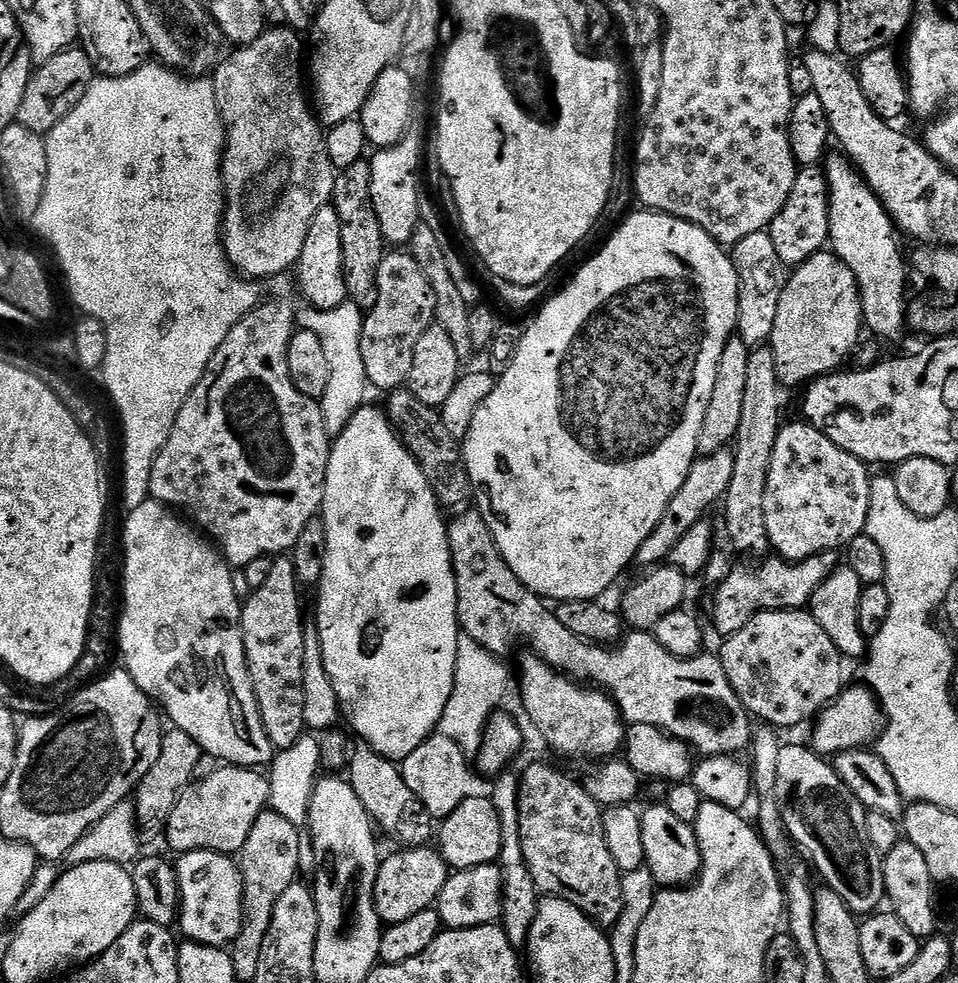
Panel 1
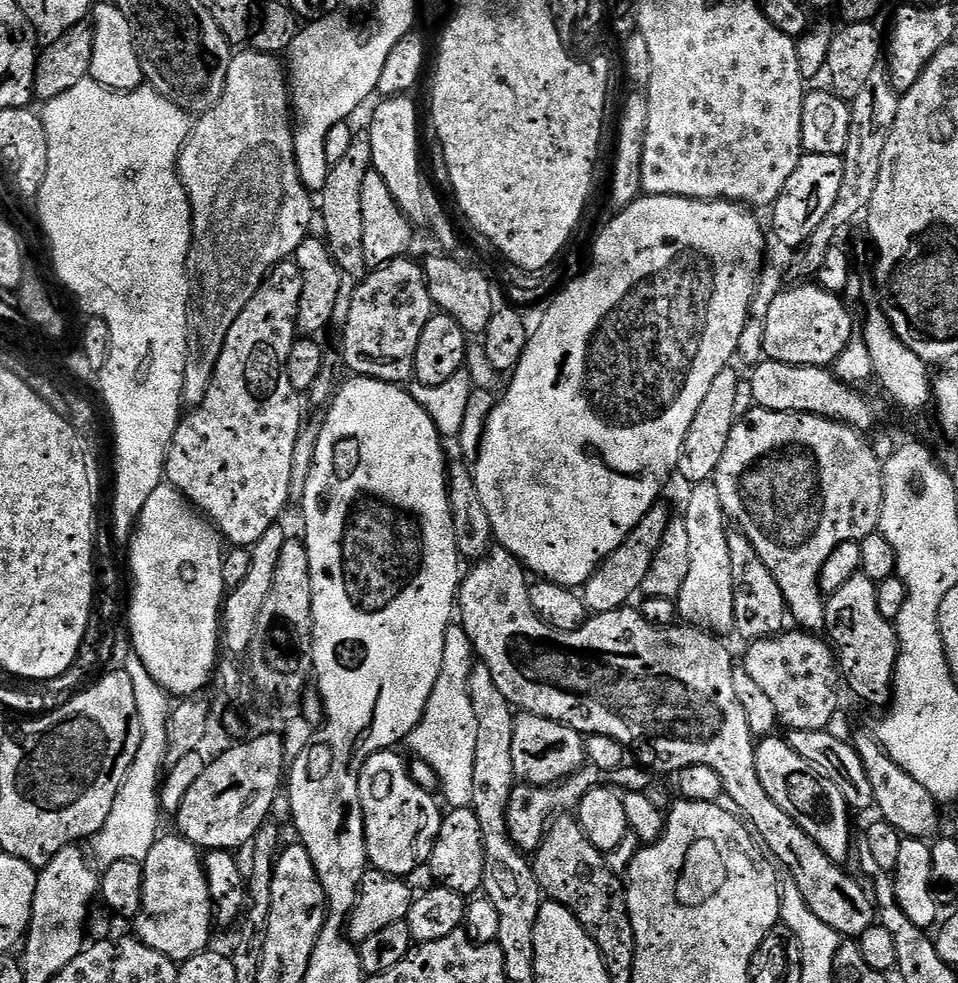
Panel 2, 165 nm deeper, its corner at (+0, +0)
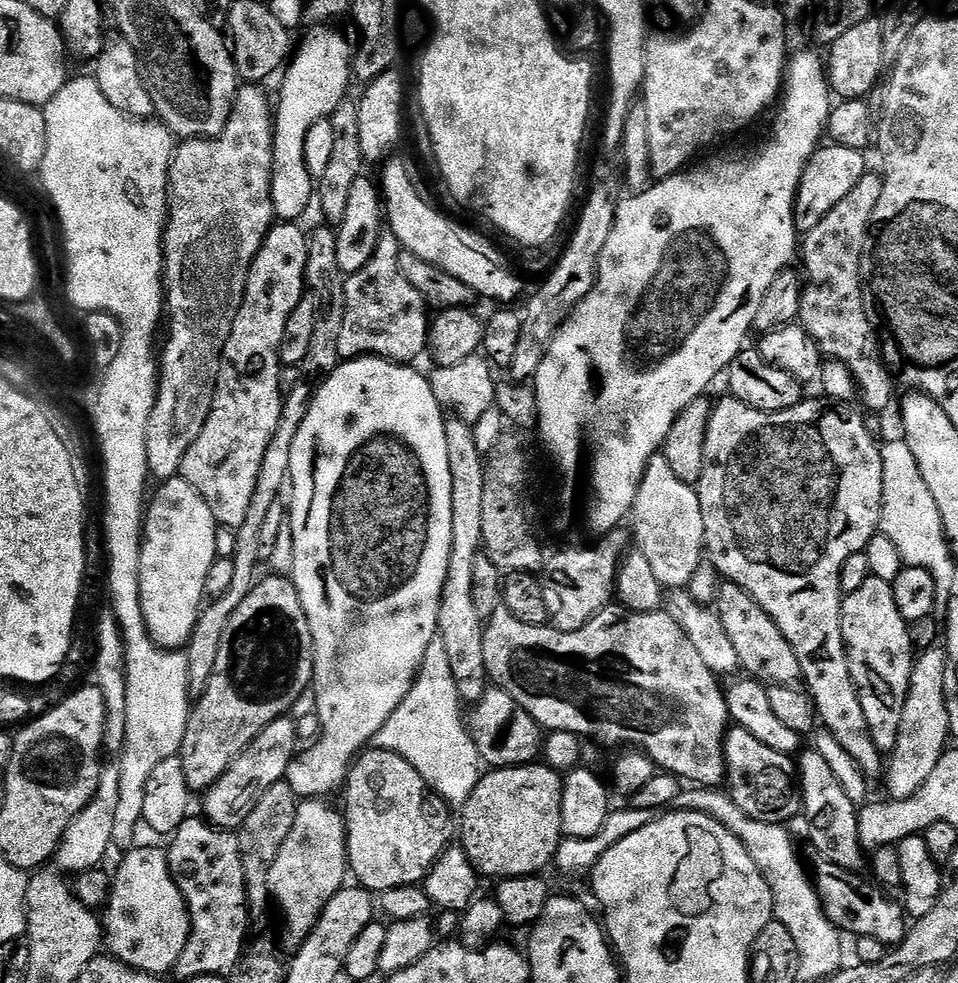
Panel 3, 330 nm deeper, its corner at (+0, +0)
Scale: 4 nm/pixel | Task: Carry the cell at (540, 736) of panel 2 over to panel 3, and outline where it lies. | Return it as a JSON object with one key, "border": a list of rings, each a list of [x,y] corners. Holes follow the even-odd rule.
{"border":[[[495,686],[489,687],[488,691],[471,705],[471,708],[472,713],[469,711],[466,716],[468,732],[471,734],[480,759],[485,765],[491,766],[493,769],[514,767],[533,763],[541,755],[542,729],[540,725],[517,700],[510,698],[510,694],[506,690]]]}

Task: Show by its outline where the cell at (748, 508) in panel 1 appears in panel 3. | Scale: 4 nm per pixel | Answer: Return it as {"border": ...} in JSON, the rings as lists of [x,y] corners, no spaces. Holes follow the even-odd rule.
{"border":[[[727,582],[719,585],[718,611],[722,627],[738,653],[740,672],[745,677],[758,680],[765,686],[796,686],[801,683],[802,666],[798,666],[794,646],[790,646],[782,630],[778,630],[778,622],[774,622],[774,618],[770,618],[770,614],[766,614],[766,610],[762,610],[762,606],[742,590],[742,586]]]}

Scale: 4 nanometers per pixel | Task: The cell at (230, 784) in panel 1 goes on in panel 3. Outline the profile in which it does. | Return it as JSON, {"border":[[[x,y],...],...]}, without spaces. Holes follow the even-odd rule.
{"border":[[[292,718],[270,722],[270,726],[266,726],[266,730],[262,730],[262,734],[258,734],[258,738],[254,738],[248,749],[232,763],[230,770],[226,770],[226,774],[222,774],[222,778],[218,778],[218,782],[214,782],[214,786],[203,793],[203,815],[208,823],[216,828],[238,830],[242,822],[246,822],[250,810],[254,810],[258,798],[262,798],[270,786],[287,777],[290,762],[298,755],[296,726],[297,721]]]}

